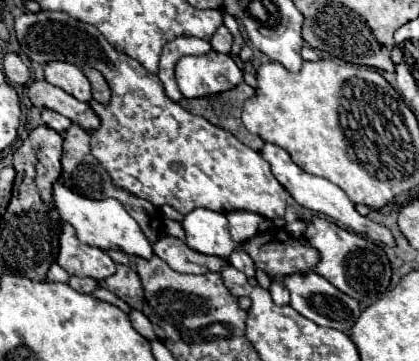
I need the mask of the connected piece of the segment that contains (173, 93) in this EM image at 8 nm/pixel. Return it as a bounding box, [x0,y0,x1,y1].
[157,37,211,101]

